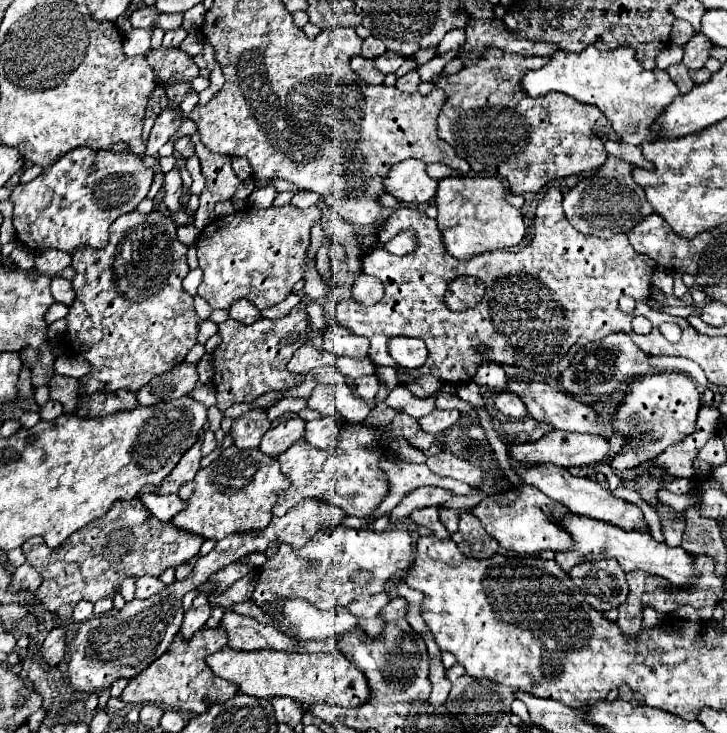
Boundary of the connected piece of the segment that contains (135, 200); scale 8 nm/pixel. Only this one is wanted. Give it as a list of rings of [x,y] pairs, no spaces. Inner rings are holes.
[[[77,147],[51,167],[43,169],[33,181],[19,183],[13,189],[15,235],[31,251],[57,249],[73,253],[81,245],[103,249],[109,239],[111,223],[117,217],[135,211],[135,207],[147,197],[151,183],[153,171],[141,161],[141,157]]]

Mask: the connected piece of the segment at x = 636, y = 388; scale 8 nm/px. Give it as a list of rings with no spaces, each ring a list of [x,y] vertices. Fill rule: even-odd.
[[[675,371],[659,373],[659,375],[651,375],[651,377],[647,375],[643,379],[633,381],[629,385],[629,391],[623,403],[617,409],[617,417],[613,419],[613,431],[627,435],[631,439],[643,439],[643,443],[647,443],[649,439],[651,449],[643,447],[643,451],[637,451],[637,453],[633,453],[631,449],[623,449],[615,457],[615,469],[623,471],[623,469],[637,467],[639,463],[663,453],[669,445],[683,441],[687,435],[693,433],[699,409],[701,409],[699,391],[693,379],[687,377],[685,373],[675,373]]]

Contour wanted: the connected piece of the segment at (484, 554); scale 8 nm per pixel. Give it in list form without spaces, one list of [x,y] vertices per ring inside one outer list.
[[[471,511],[461,513],[459,529],[457,529],[457,533],[451,535],[451,539],[457,543],[459,551],[467,557],[487,559],[487,557],[495,555],[497,547],[499,547],[499,543],[495,543],[495,539],[491,539],[491,535],[485,531],[485,527],[479,523],[479,519]]]

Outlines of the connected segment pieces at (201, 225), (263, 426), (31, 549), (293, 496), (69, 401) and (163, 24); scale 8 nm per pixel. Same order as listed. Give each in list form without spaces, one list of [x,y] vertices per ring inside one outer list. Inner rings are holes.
[[[203,143],[195,145],[195,155],[201,161],[201,171],[207,177],[207,185],[199,195],[199,209],[195,213],[195,227],[202,231],[213,219],[217,201],[227,201],[235,195],[241,179],[231,169],[231,157],[207,151]]]
[[[249,409],[239,419],[233,421],[231,437],[235,447],[249,449],[259,445],[259,439],[263,437],[263,433],[267,433],[267,429],[269,429],[267,413],[263,409]]]
[[[133,499],[115,501],[107,515],[93,519],[55,549],[45,547],[39,537],[27,539],[21,549],[29,565],[35,567],[43,579],[35,591],[35,599],[61,619],[71,619],[77,601],[87,599],[95,603],[103,597],[113,597],[113,591],[129,575],[159,577],[167,567],[177,567],[191,557],[197,557],[203,541],[203,537],[187,533],[171,523],[159,523],[145,511],[139,499]]]
[[[351,423],[351,429],[343,429],[341,437],[335,441],[331,449],[315,449],[305,439],[289,447],[285,453],[277,457],[281,463],[283,475],[291,479],[291,487],[279,495],[273,515],[281,517],[299,501],[311,497],[347,511],[347,515],[369,517],[375,513],[379,503],[389,491],[389,481],[385,473],[377,467],[381,453],[377,451],[377,441],[373,441],[373,429],[363,423]]]
[[[55,375],[49,381],[49,397],[63,403],[67,413],[73,413],[77,403],[77,379]]]
[[[159,13],[153,27],[161,27],[163,31],[169,31],[169,29],[179,29],[181,27],[181,21],[183,21],[183,13]]]

